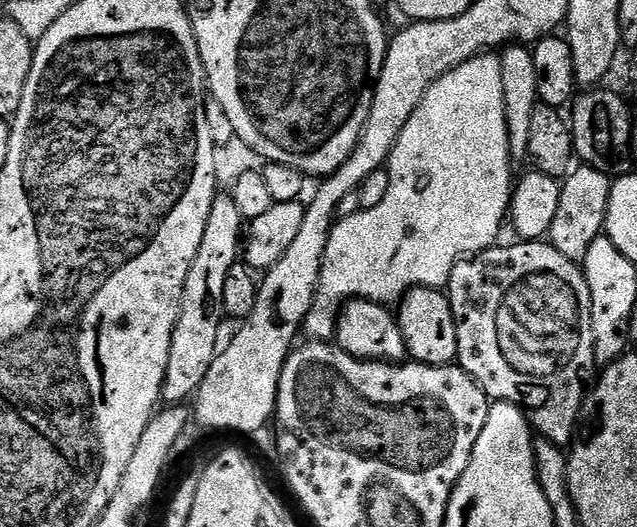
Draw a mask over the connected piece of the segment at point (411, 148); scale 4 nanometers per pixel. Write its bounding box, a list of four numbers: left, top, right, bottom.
[304,53,512,341]

